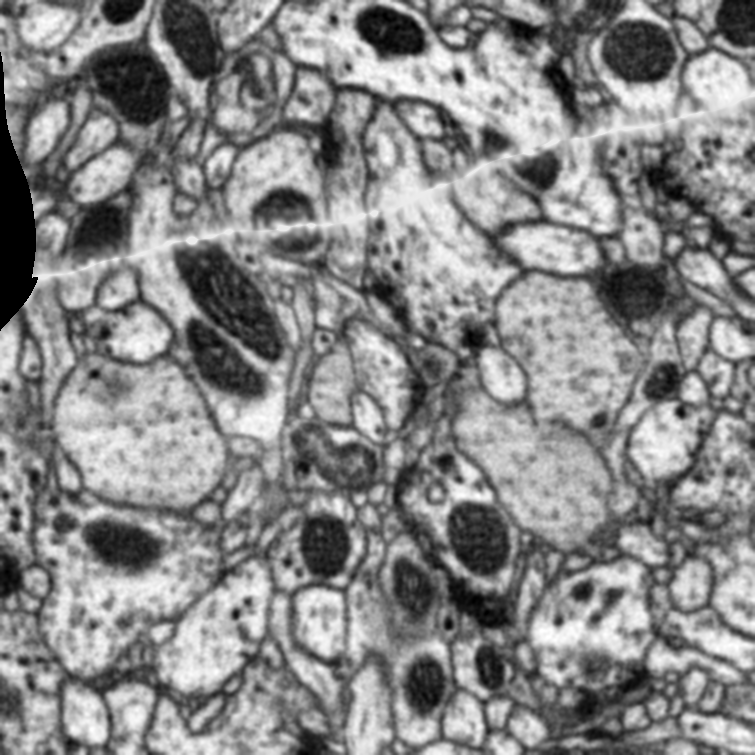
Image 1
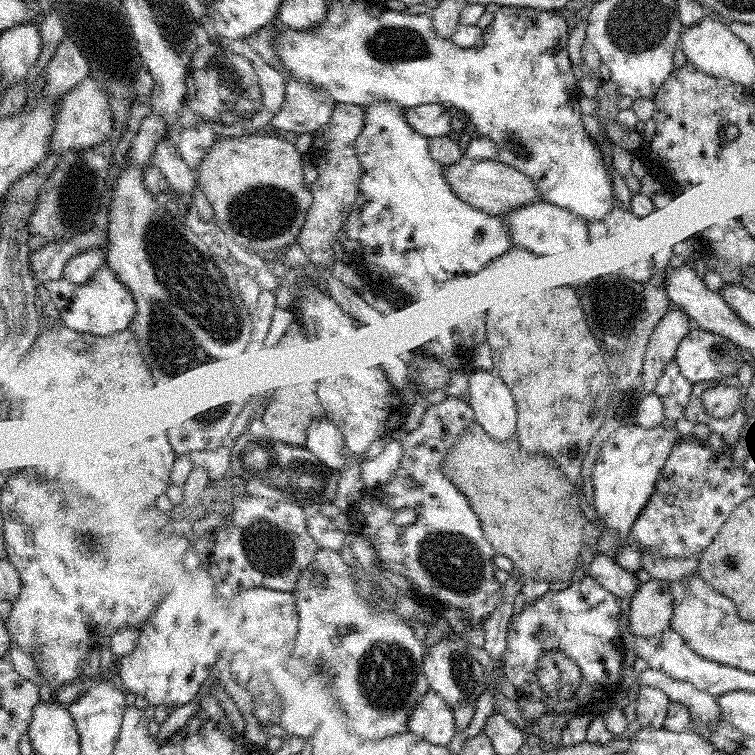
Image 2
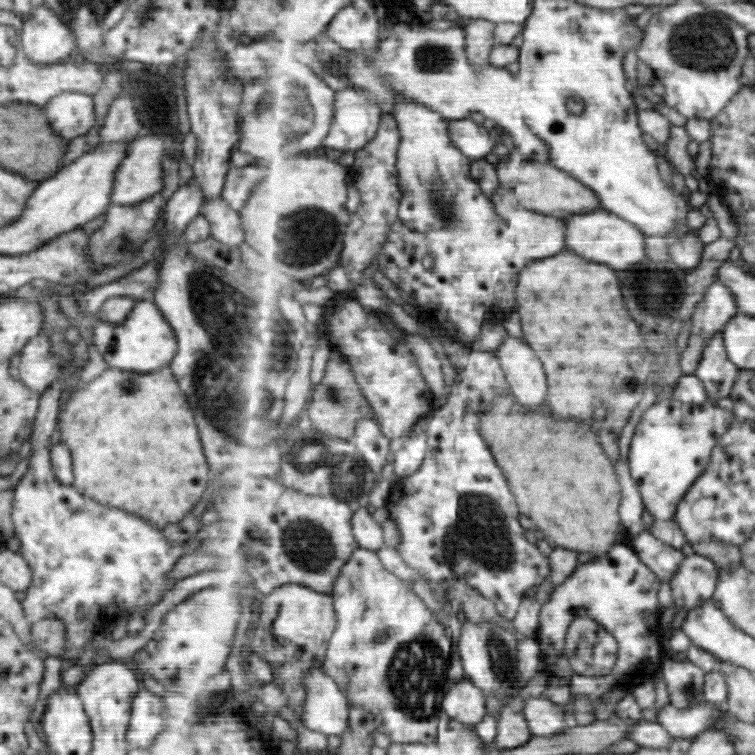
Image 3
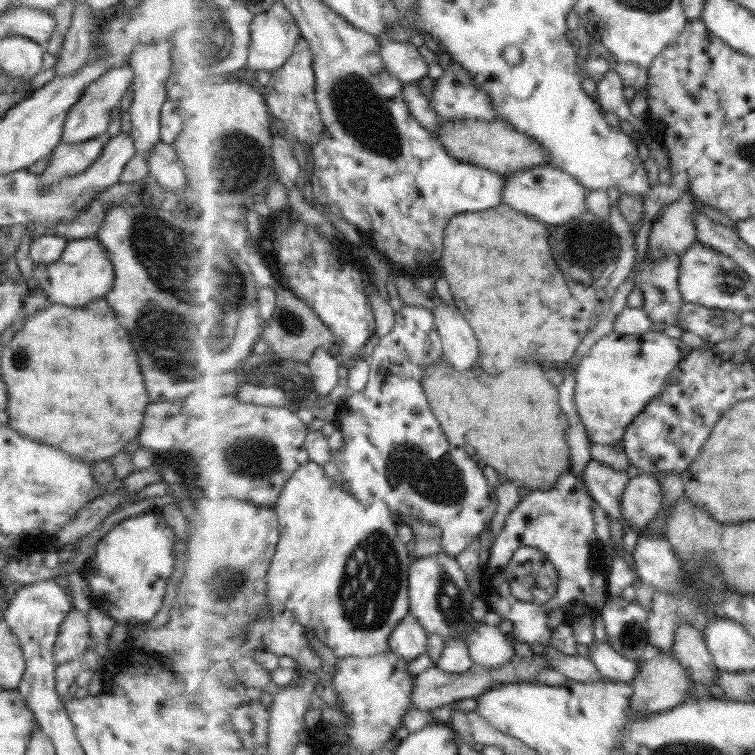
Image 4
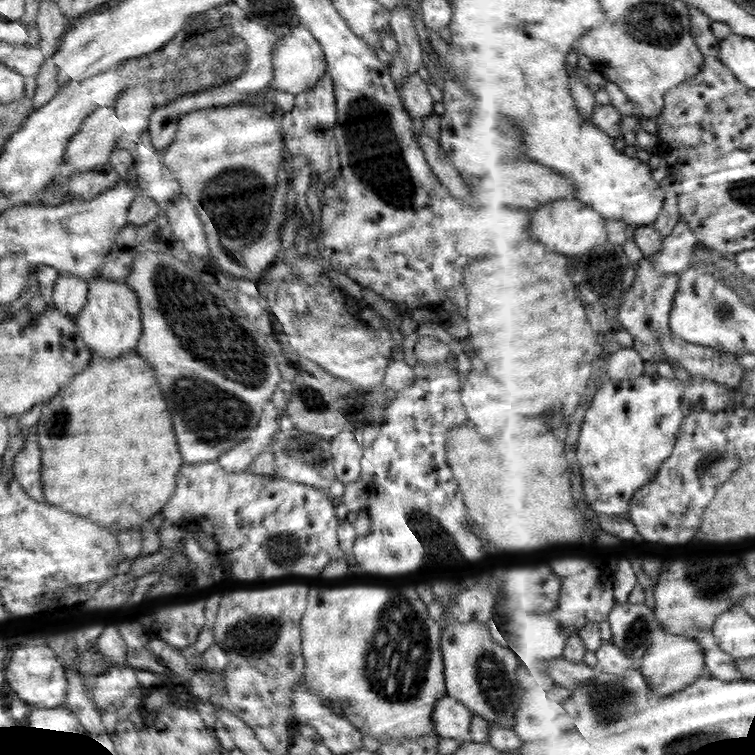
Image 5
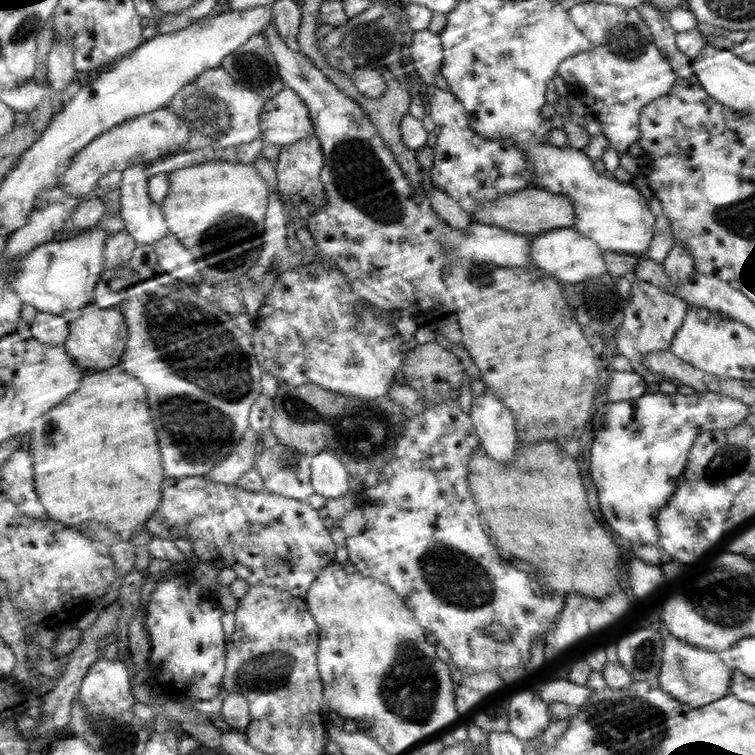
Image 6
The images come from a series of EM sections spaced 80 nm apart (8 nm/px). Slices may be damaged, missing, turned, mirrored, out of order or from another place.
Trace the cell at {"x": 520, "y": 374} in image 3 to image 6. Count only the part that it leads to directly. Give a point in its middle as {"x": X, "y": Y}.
{"x": 497, "y": 427}

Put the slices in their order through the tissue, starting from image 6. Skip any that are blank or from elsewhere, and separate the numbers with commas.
6, 5, 4, 3, 2, 1

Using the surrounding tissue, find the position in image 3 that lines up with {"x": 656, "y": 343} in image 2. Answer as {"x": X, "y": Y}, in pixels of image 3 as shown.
{"x": 699, "y": 328}

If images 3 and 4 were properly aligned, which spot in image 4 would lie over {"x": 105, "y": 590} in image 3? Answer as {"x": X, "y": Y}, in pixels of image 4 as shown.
{"x": 37, "y": 522}

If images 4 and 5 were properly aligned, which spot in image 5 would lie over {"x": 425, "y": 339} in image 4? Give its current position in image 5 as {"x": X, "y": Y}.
{"x": 441, "y": 390}

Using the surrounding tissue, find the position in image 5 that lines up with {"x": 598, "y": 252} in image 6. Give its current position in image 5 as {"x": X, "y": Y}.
{"x": 608, "y": 226}

